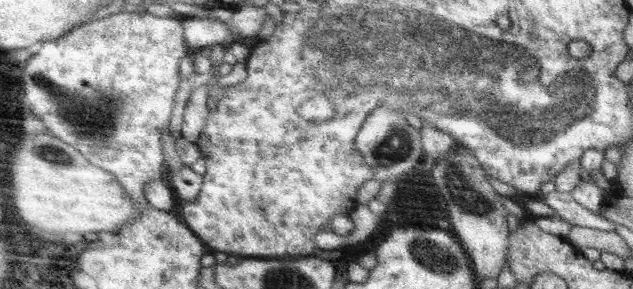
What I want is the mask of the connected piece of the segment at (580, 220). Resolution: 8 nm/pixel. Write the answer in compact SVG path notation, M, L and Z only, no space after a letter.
M557 190L547 195L540 195L547 204L554 208L556 213L573 226L590 227L591 229L599 229L599 231L613 231L615 226L612 221L601 217L599 213L592 212L590 209L583 207L574 200L569 194L563 194Z

